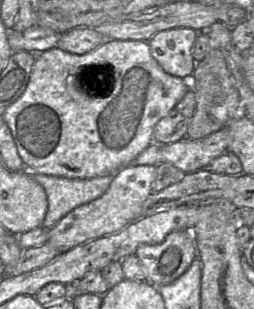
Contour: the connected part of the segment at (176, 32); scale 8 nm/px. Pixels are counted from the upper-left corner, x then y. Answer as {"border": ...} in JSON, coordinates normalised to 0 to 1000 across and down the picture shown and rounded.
{"border":[[[724,87],[630,100],[583,133],[594,178],[654,236],[748,262],[772,214],[756,152],[776,113]]]}

